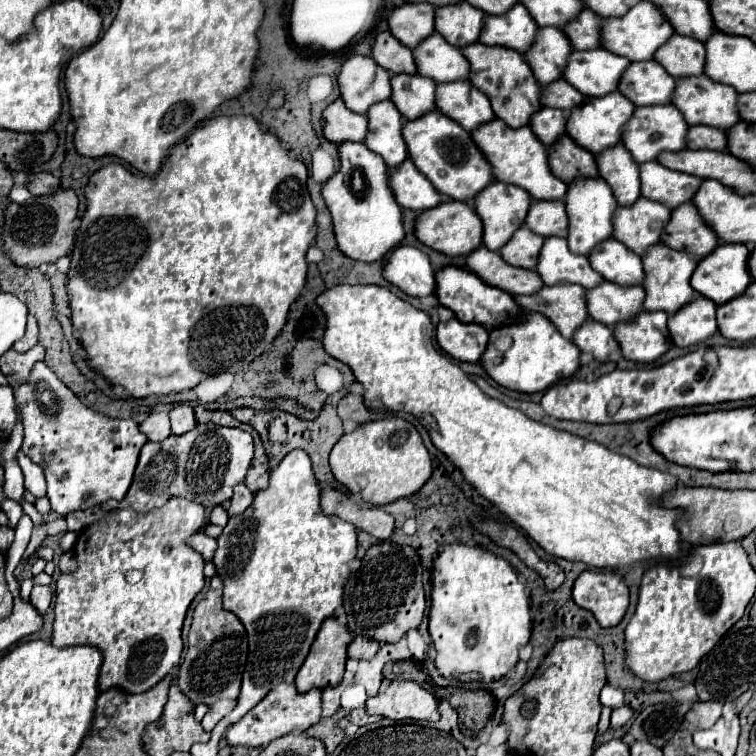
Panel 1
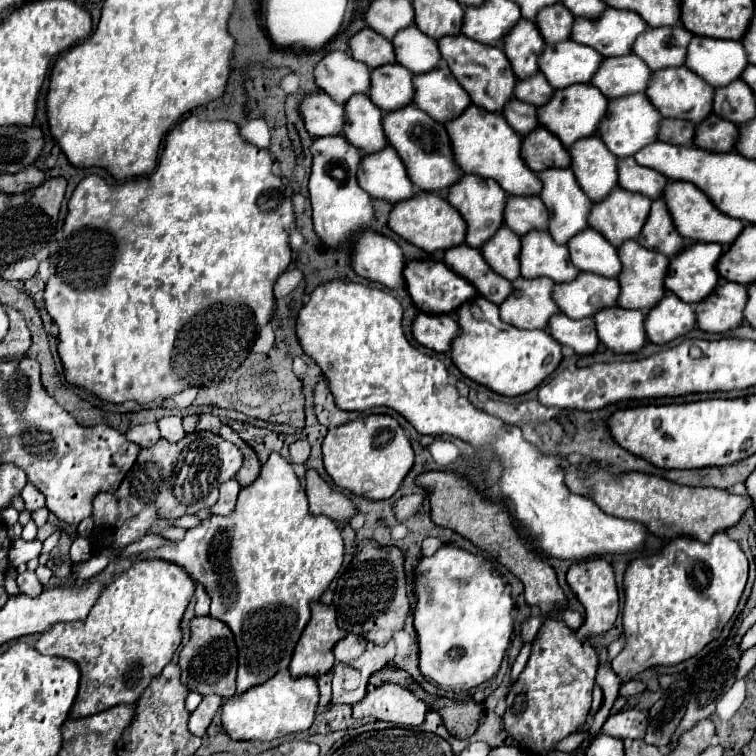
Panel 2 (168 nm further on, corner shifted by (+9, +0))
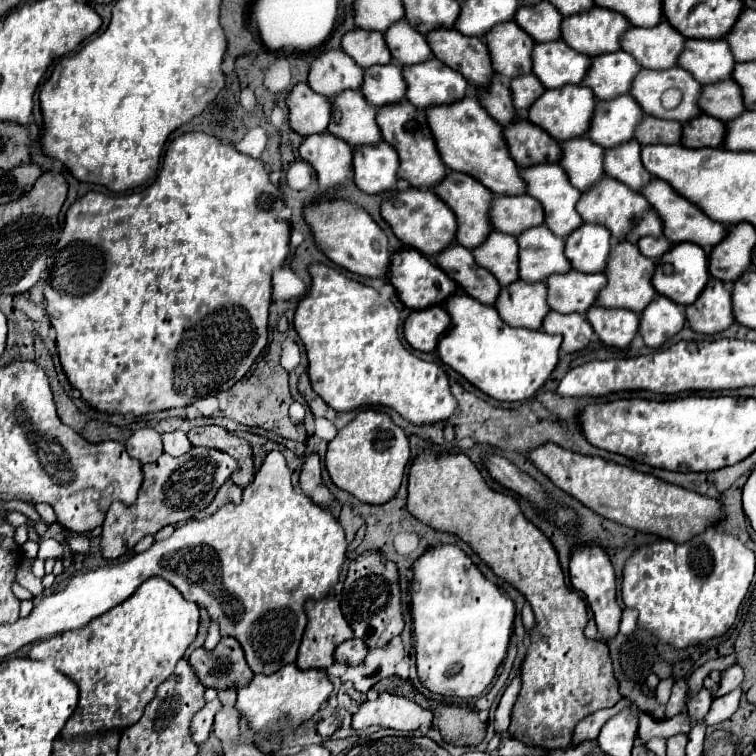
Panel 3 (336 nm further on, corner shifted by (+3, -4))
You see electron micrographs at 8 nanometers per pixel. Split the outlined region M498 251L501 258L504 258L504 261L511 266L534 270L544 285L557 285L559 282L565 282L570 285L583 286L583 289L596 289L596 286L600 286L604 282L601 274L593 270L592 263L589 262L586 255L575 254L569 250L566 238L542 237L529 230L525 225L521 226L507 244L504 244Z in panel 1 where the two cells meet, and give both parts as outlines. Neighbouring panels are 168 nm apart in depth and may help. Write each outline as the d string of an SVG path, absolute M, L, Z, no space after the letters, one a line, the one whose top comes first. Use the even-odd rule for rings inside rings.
M524 225L498 251L501 258L511 266L535 271L543 242L544 237Z
M544 237L535 273L539 275L544 285L557 285L559 282L565 282L570 285L583 286L583 289L596 289L596 286L604 282L601 274L593 270L588 257L569 250L567 239L562 237Z

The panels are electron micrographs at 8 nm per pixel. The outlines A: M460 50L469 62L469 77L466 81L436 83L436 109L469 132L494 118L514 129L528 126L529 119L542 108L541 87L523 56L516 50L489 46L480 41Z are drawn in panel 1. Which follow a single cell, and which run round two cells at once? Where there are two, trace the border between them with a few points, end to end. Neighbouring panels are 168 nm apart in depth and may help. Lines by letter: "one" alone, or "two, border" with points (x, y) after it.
A: two, border (466, 80), (470, 81), (485, 94), (496, 117)

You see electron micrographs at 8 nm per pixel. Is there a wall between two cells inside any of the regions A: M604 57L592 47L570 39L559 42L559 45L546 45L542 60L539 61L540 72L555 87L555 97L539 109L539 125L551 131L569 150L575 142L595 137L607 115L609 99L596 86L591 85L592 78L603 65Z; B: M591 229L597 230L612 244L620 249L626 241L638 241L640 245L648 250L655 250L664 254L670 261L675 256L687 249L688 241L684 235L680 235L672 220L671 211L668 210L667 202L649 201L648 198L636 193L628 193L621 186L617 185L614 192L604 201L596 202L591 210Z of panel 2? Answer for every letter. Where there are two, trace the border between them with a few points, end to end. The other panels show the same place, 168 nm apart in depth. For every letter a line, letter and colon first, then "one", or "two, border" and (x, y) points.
A: two, border (590, 85), (572, 84), (555, 89)
B: two, border (652, 201), (643, 228), (635, 239)

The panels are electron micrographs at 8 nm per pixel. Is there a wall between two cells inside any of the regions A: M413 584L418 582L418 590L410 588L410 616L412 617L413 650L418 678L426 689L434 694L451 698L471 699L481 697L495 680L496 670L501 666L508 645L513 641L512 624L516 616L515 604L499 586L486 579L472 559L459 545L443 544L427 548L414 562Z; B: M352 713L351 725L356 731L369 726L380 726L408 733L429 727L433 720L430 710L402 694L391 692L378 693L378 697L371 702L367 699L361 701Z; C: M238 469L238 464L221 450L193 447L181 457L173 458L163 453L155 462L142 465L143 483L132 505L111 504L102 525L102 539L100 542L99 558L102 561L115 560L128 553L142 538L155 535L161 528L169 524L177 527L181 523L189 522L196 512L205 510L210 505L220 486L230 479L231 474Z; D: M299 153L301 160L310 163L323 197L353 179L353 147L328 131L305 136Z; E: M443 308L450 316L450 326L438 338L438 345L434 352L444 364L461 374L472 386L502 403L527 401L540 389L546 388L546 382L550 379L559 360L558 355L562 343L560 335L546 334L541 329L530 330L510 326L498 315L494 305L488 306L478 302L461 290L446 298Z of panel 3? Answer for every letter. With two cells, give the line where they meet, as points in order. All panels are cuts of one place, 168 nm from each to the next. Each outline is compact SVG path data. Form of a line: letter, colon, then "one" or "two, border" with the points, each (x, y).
A: one
B: one
C: one
D: one
E: one

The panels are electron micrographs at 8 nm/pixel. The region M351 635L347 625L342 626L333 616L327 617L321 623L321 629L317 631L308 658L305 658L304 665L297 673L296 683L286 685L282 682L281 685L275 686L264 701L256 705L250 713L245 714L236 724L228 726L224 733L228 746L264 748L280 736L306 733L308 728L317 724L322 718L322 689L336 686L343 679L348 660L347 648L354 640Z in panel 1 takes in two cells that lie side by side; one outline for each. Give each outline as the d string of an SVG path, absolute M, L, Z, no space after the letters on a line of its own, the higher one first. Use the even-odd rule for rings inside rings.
M327 617L321 623L321 629L317 631L315 641L309 649L308 658L305 658L304 665L299 669L296 677L296 688L300 693L305 693L311 689L327 689L336 686L343 679L345 667L348 660L347 648L351 641L351 636L347 625L339 624L335 617Z
M296 683L275 686L269 691L264 701L261 701L252 711L245 714L236 724L227 727L224 736L227 738L228 746L240 747L267 747L269 742L286 736L290 733L306 733L308 728L317 724L322 718L322 689L311 689L300 693Z

